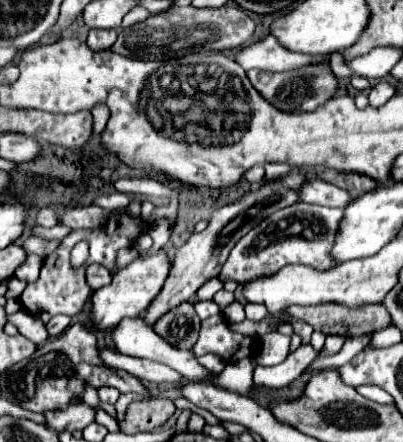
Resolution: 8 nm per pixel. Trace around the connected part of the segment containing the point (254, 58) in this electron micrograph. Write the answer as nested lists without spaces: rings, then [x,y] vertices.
[[[266,36],[264,40],[258,40],[250,46],[244,46],[236,54],[236,62],[244,70],[270,70],[270,72],[282,72],[282,70],[294,70],[310,62],[320,62],[324,56],[308,56],[298,52],[288,52],[282,48],[274,36]]]

